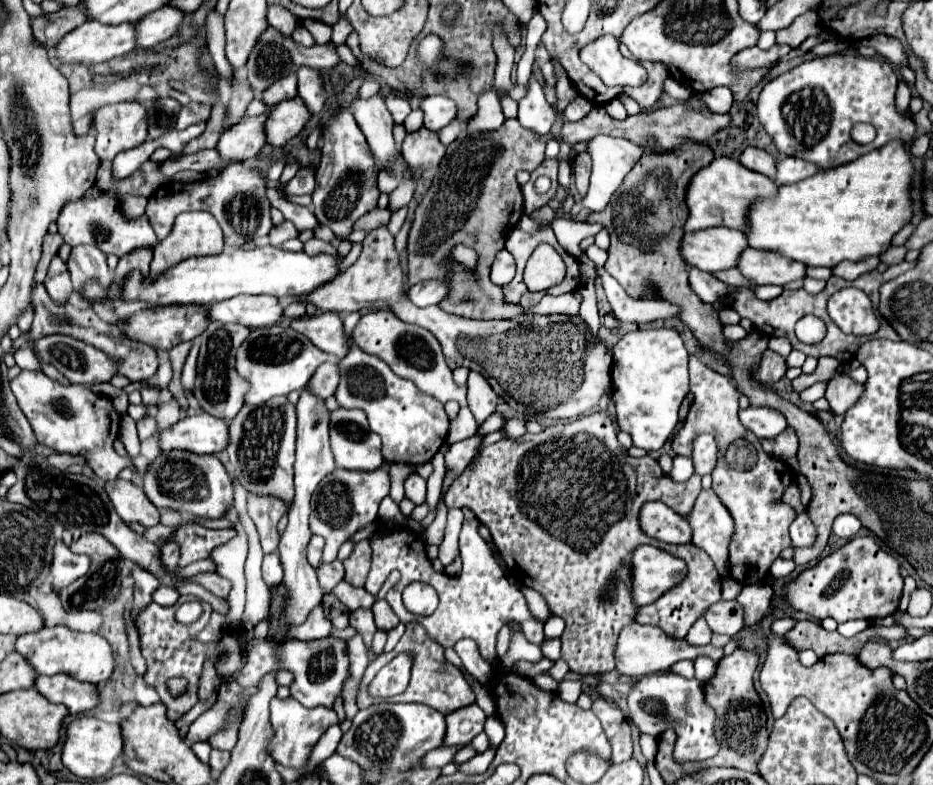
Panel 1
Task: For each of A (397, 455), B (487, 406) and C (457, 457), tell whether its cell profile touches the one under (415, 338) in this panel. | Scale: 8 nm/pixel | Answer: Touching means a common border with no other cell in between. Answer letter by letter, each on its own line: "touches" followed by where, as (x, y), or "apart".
A: touches (390, 367)
B: touches (469, 407)
C: touches (460, 440)

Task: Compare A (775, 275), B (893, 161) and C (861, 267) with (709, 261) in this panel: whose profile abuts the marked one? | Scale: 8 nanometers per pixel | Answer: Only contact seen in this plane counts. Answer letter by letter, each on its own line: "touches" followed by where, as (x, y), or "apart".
A: touches (740, 257)
B: touches (747, 239)
C: apart

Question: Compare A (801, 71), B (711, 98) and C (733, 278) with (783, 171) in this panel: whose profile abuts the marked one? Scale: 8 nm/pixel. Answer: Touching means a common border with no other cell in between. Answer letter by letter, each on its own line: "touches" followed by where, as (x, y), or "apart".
A: touches (804, 160)
B: apart
C: apart

